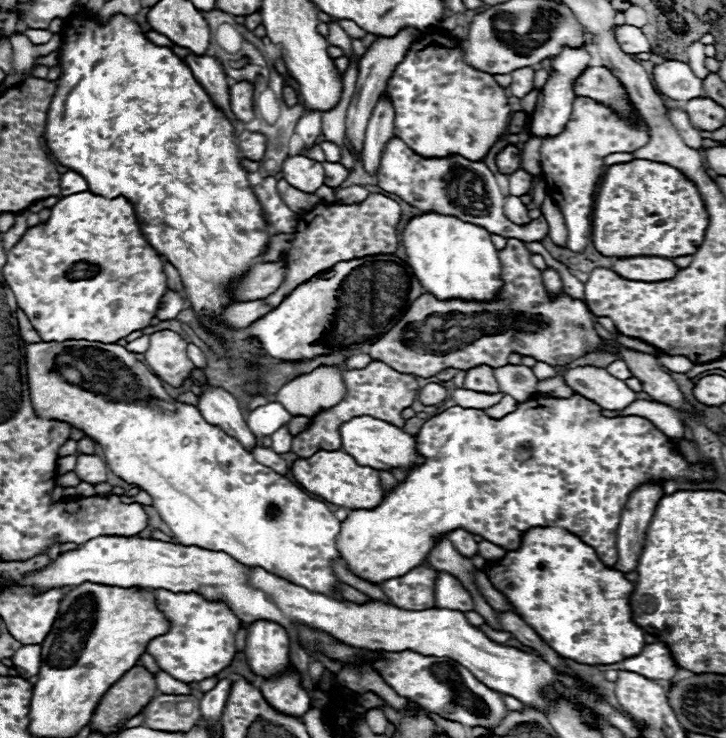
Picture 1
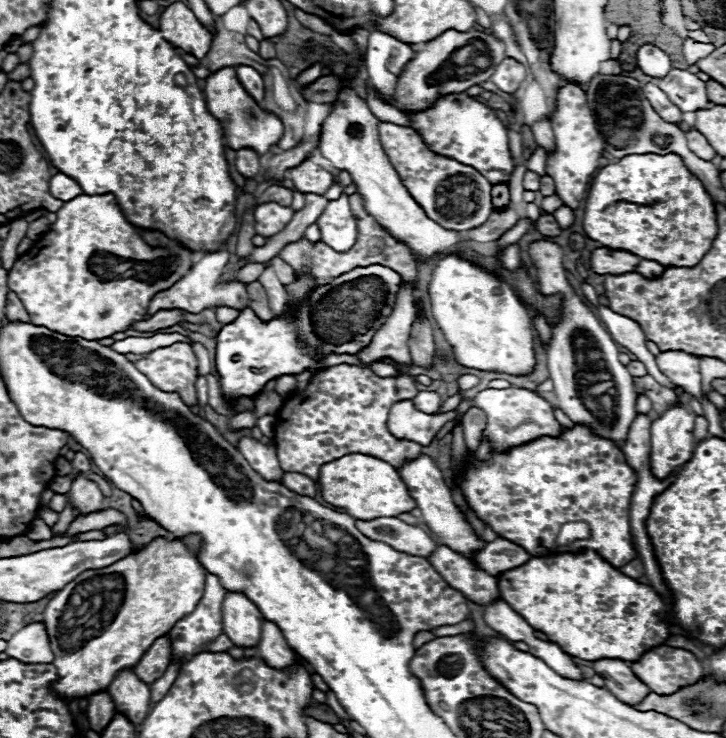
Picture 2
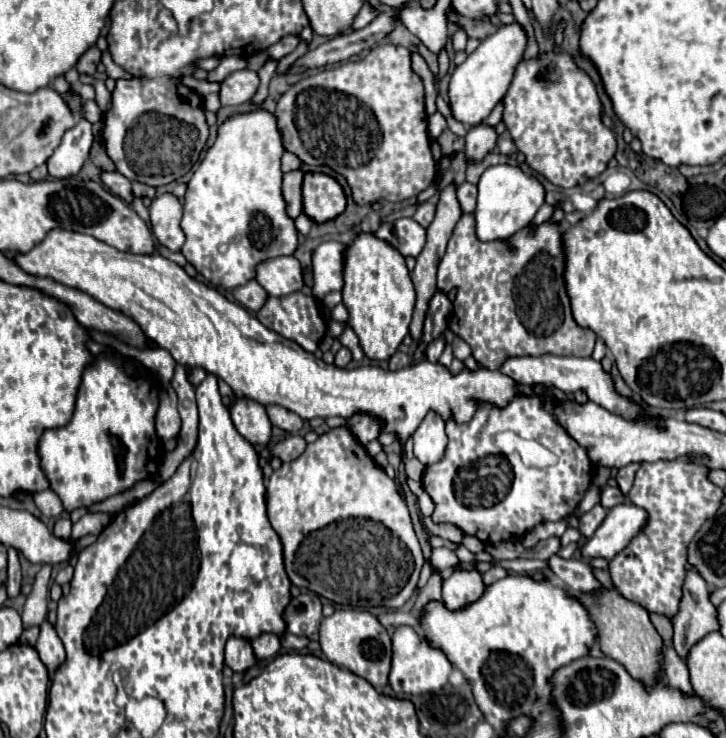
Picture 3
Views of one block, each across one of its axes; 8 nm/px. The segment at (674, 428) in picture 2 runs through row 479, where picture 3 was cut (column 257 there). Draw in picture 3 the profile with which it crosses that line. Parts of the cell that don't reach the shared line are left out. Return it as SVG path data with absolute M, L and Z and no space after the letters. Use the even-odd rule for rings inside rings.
M230 638L226 642L226 666L230 666L234 672L246 672L256 664L258 660L256 654L252 652L250 642L242 638Z

